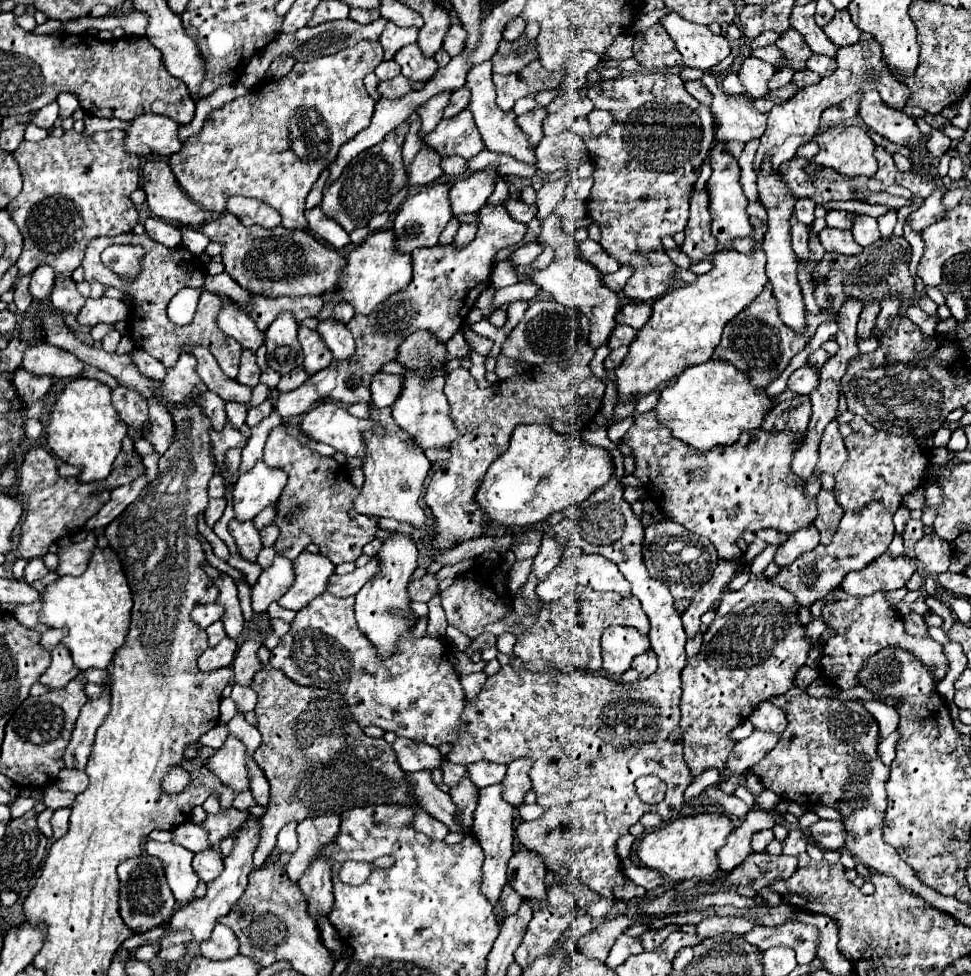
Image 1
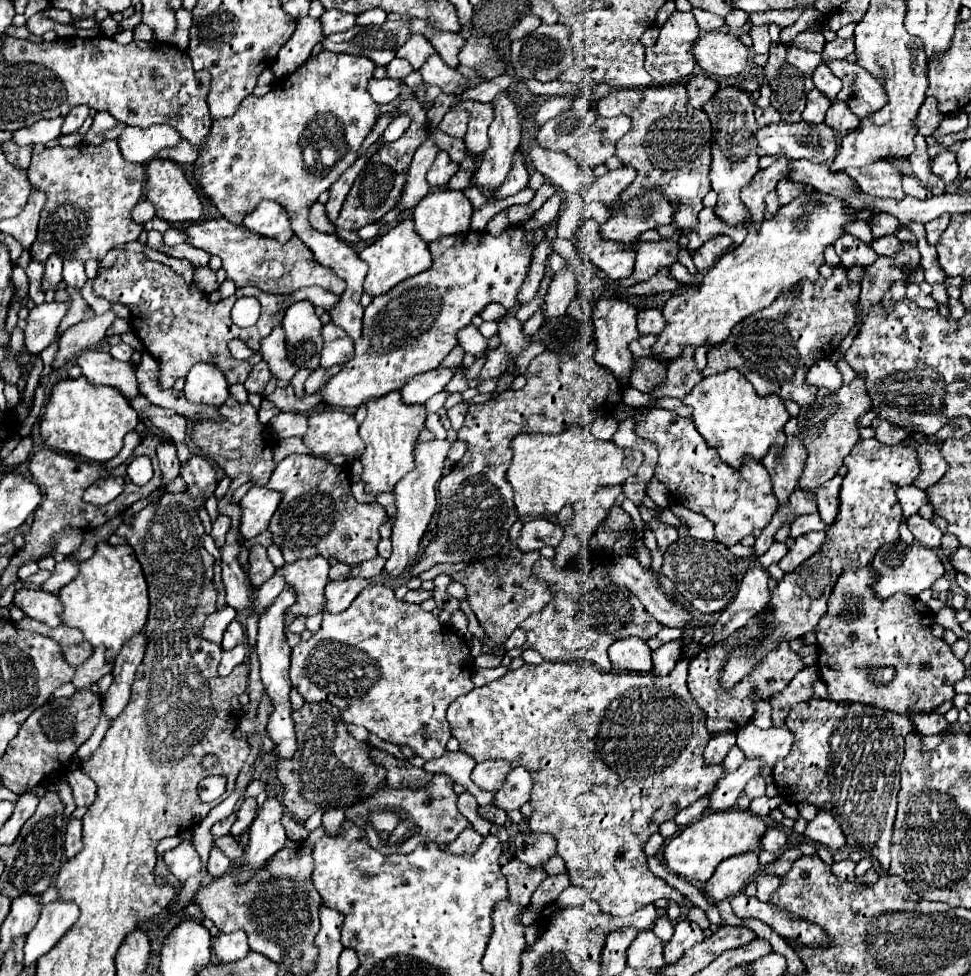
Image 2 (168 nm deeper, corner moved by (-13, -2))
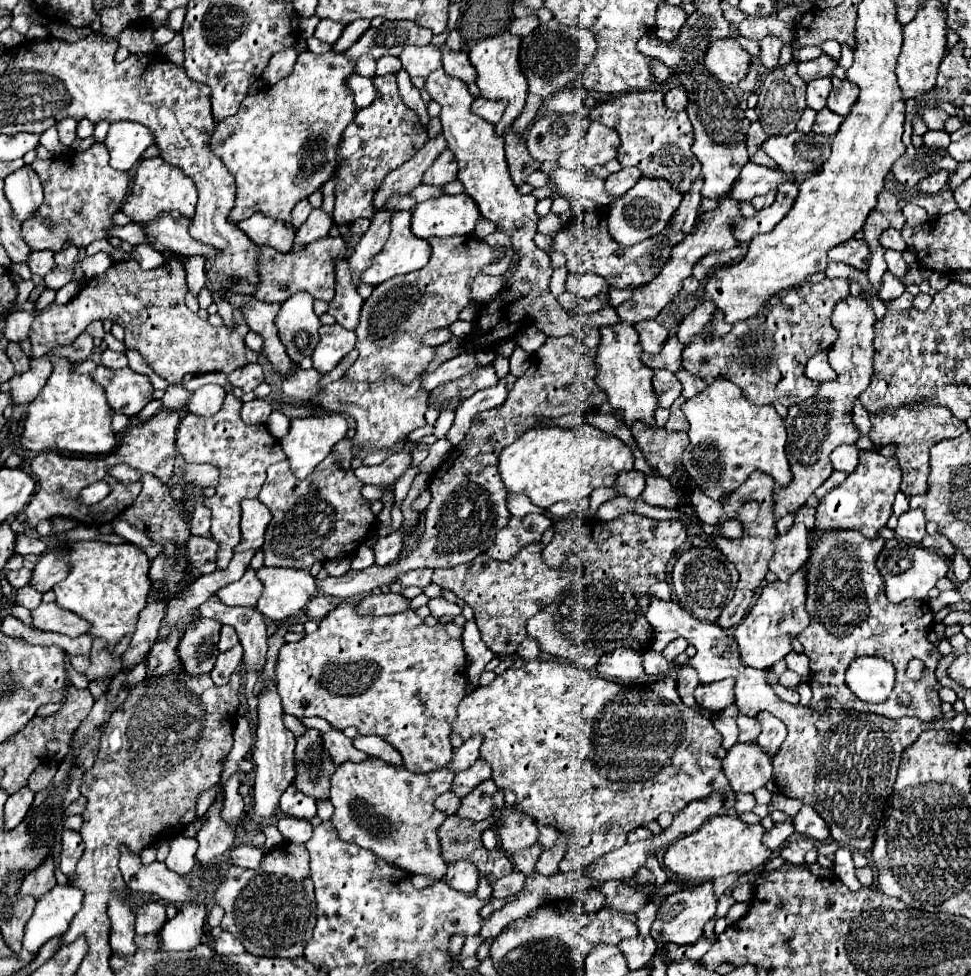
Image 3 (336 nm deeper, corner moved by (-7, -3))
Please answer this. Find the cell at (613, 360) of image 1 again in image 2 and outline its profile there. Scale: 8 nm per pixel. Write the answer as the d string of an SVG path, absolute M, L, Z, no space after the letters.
M635 358L637 368L631 374L631 386L637 388L639 392L649 394L655 386L665 382L665 372L667 366L653 360L653 358Z

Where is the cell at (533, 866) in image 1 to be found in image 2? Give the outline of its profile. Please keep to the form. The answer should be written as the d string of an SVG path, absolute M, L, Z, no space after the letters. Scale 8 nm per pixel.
M521 830L513 836L515 858L529 866L545 866L551 854L555 854L555 838L551 834L531 834Z

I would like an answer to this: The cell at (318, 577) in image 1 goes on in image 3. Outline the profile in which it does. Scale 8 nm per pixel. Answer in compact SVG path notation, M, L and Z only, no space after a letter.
M261 567L257 575L265 589L255 607L275 621L297 615L317 591L317 581L309 569Z

